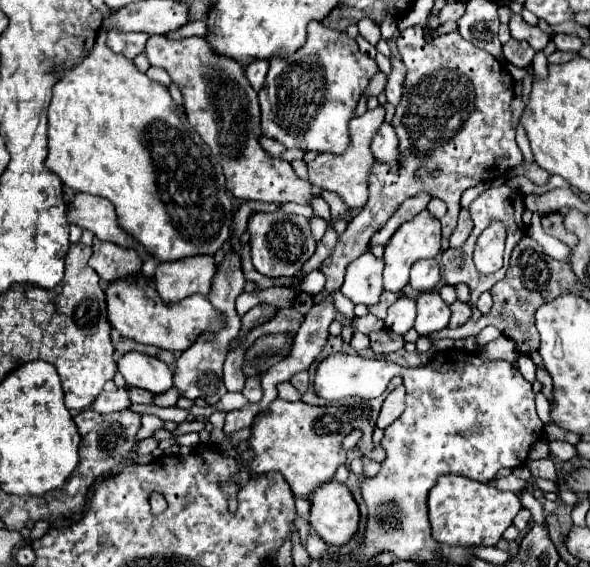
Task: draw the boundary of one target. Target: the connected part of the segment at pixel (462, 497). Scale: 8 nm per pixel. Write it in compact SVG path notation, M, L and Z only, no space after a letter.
M442 475L428 495L428 515L432 537L448 545L496 545L522 509L518 495L498 491L492 483L478 483L462 475Z

